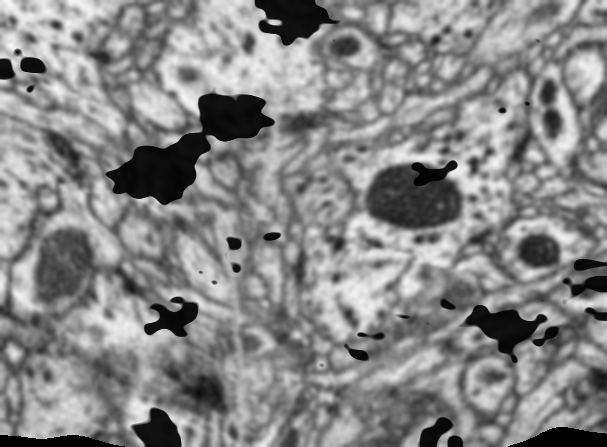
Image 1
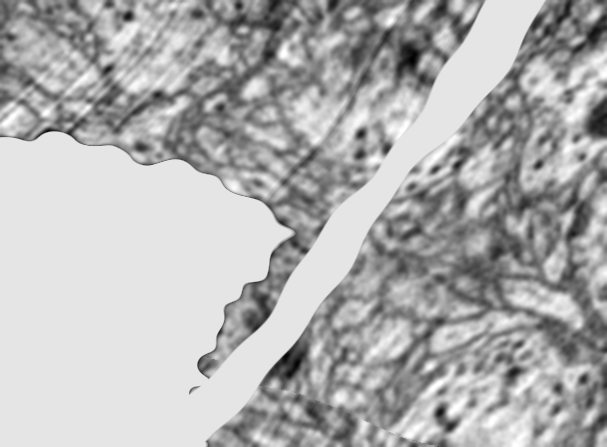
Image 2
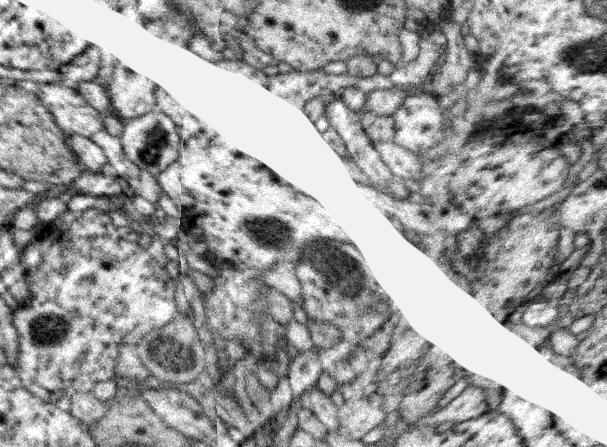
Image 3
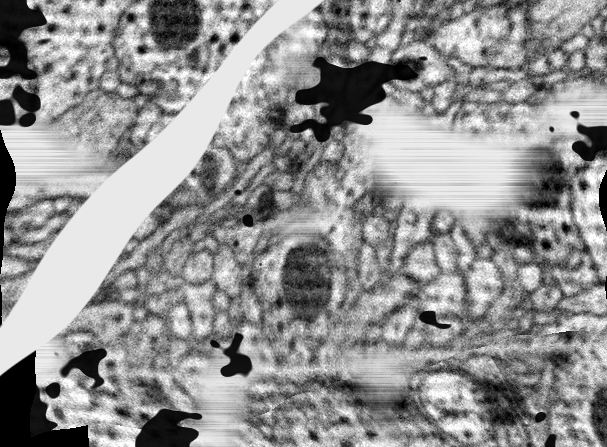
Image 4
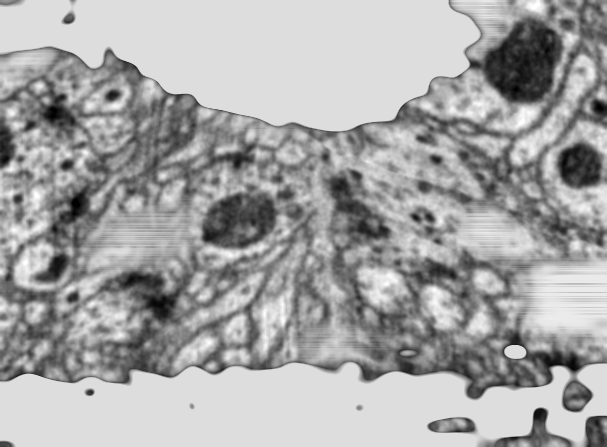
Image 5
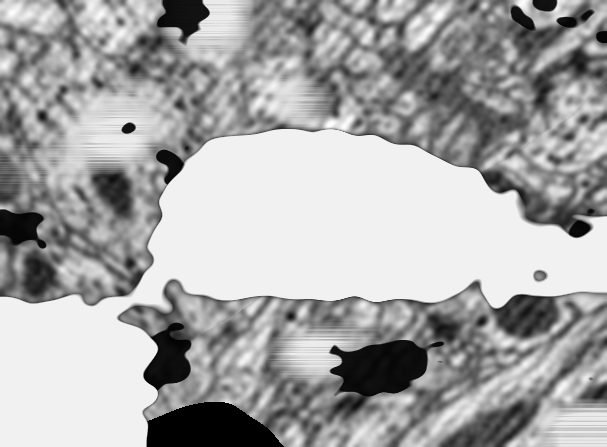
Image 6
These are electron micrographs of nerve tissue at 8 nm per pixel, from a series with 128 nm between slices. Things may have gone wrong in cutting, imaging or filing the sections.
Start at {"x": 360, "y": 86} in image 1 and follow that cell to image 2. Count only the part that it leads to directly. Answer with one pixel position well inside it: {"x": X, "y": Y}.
{"x": 277, "y": 137}

